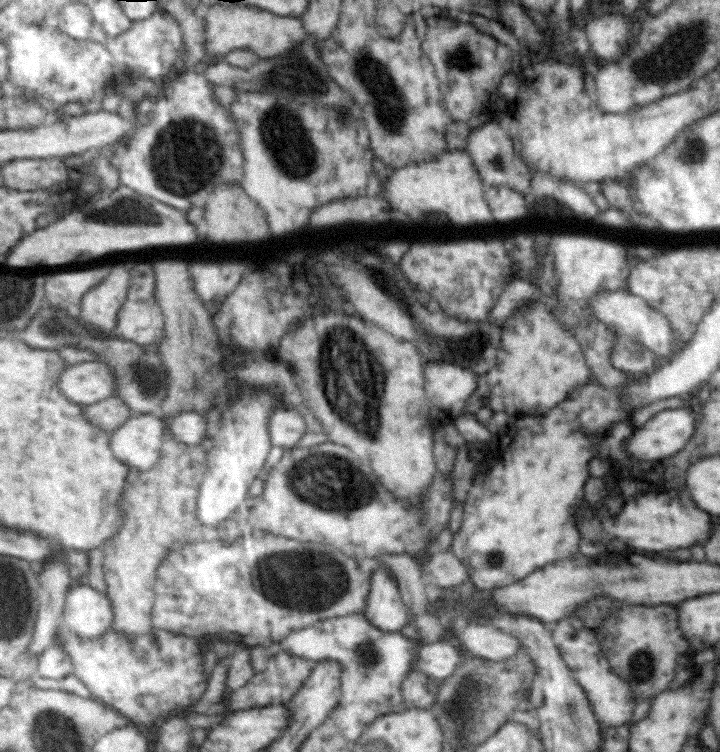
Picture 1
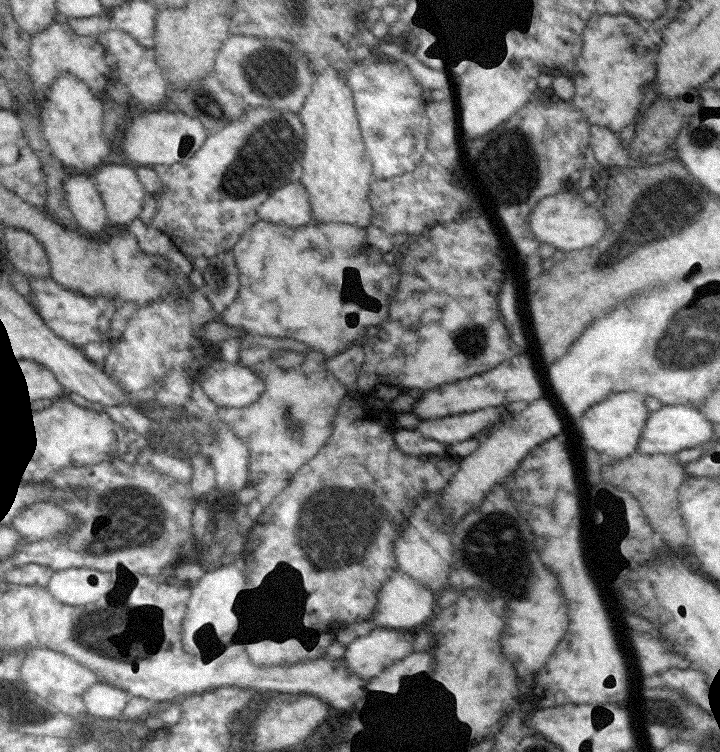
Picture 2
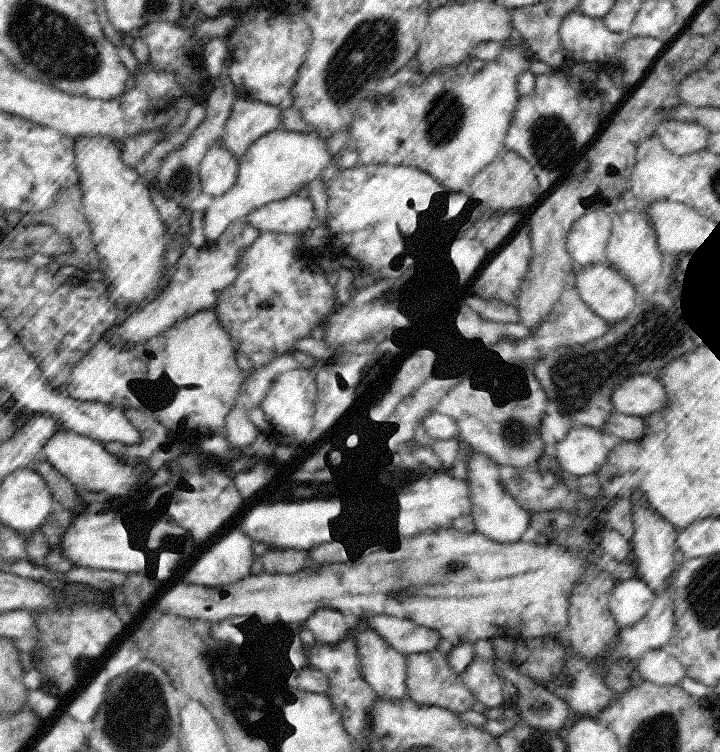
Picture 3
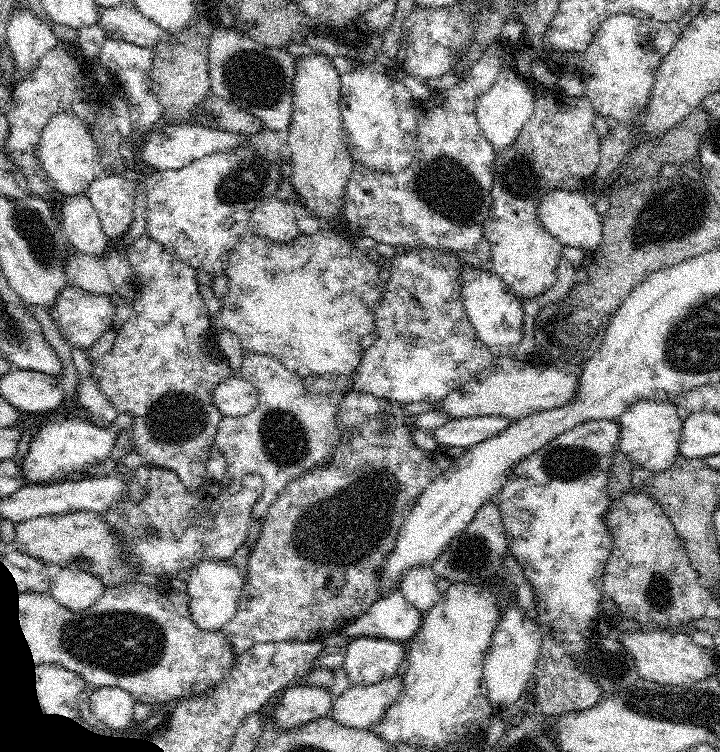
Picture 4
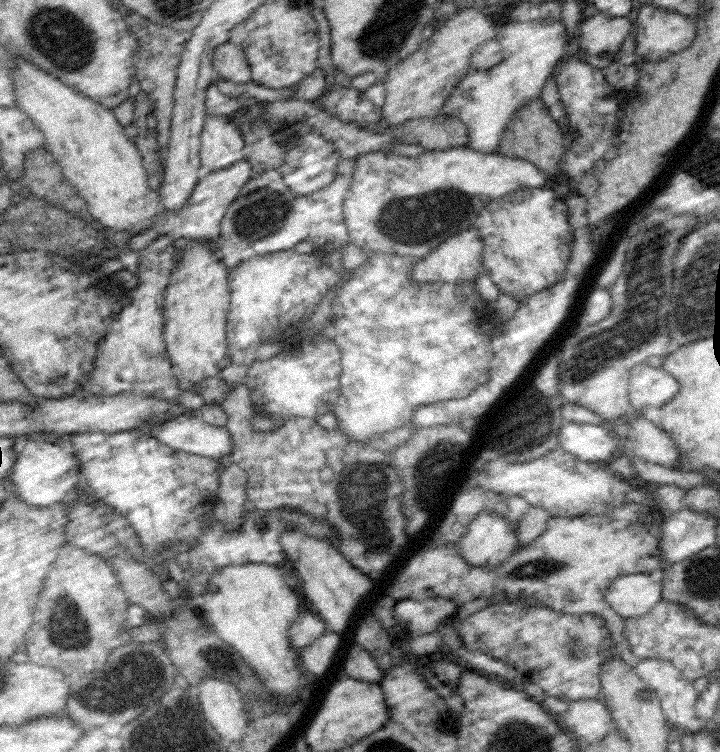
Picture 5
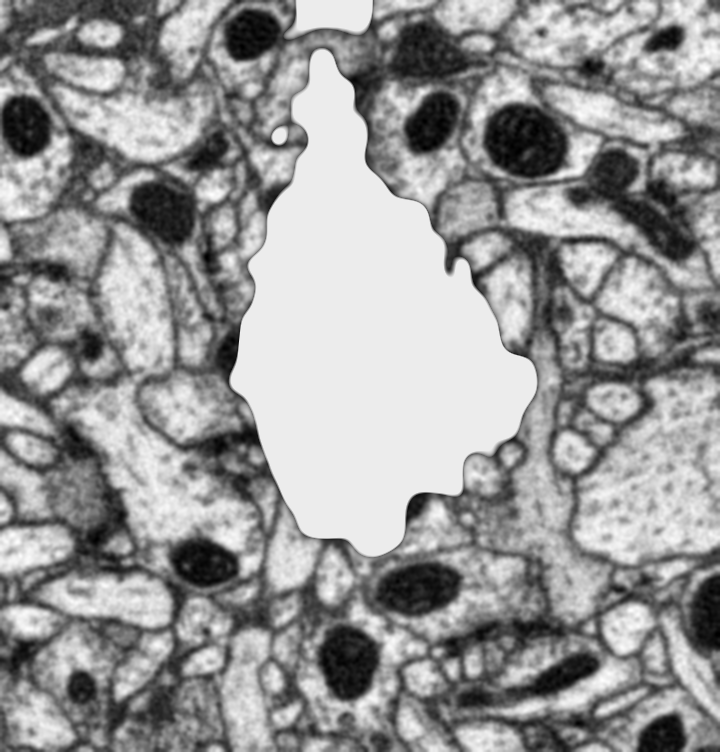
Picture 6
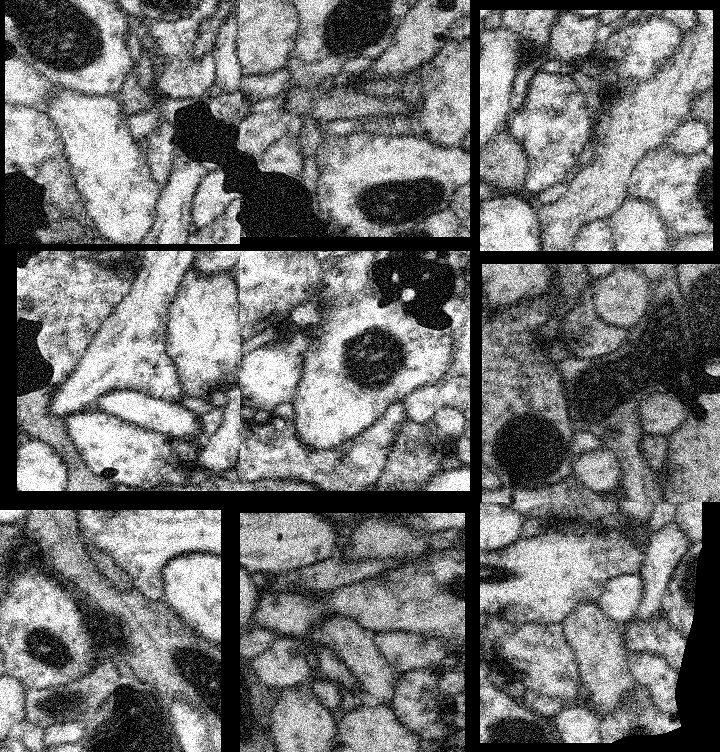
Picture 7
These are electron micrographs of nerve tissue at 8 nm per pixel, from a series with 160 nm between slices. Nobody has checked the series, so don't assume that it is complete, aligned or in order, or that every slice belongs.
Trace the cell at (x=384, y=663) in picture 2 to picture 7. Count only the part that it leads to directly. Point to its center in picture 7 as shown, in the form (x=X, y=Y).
(x=303, y=730)

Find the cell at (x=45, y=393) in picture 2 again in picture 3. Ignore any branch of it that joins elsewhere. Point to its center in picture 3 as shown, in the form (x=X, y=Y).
(x=640, y=396)

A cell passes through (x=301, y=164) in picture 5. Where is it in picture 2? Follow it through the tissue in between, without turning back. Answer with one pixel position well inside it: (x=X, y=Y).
(x=390, y=103)

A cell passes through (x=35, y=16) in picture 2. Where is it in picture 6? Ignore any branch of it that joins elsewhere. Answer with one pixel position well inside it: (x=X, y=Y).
(x=671, y=171)

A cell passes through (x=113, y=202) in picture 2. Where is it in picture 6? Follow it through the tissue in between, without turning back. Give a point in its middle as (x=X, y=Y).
(x=583, y=265)

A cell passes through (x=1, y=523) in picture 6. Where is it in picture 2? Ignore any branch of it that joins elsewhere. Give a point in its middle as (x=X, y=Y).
(x=612, y=426)

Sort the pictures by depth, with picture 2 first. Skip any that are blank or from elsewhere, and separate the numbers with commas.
2, 4, 5, 7, 3, 1, 6

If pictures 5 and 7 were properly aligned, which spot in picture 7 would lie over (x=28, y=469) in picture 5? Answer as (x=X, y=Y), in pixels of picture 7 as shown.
(x=38, y=454)

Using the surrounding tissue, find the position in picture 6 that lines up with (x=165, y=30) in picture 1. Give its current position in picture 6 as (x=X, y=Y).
(x=554, y=17)

